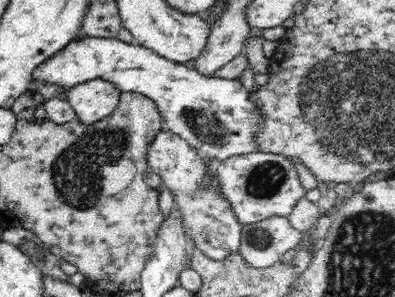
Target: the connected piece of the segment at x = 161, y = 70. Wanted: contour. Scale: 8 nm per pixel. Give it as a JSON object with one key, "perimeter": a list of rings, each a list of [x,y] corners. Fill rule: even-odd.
{"perimeter":[[[86,38],[68,44],[34,70],[31,74],[31,82],[35,82],[35,79],[49,80],[51,83],[62,84],[66,86],[66,90],[69,90],[76,84],[99,76],[115,83],[123,93],[136,92],[151,98],[160,112],[164,129],[183,138],[206,159],[220,162],[226,158],[241,157],[258,149],[261,150],[261,140],[258,139],[258,135],[263,128],[263,113],[239,79],[207,77],[197,72],[197,69],[189,70],[187,64],[167,60],[154,50],[134,43],[126,43],[118,38]]]}

